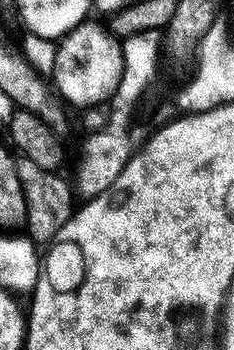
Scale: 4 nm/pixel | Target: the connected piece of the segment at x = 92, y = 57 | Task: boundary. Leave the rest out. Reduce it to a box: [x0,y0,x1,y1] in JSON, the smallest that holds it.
[55,22,123,106]

